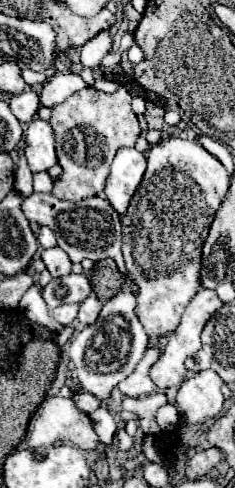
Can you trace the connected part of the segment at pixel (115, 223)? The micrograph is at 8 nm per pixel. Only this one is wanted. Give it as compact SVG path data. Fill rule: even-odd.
M34 192L32 196L24 198L22 210L28 220L38 222L40 226L48 226L56 234L58 246L70 256L72 262L82 262L84 258L90 258L94 262L98 262L102 258L112 258L118 264L118 270L122 272L126 286L130 290L138 292L138 286L134 282L130 282L130 276L126 274L126 264L124 264L124 258L120 252L122 224L120 224L120 216L110 206L110 202L106 202L100 196L92 196L82 202L66 202L66 200L58 200L52 194Z

